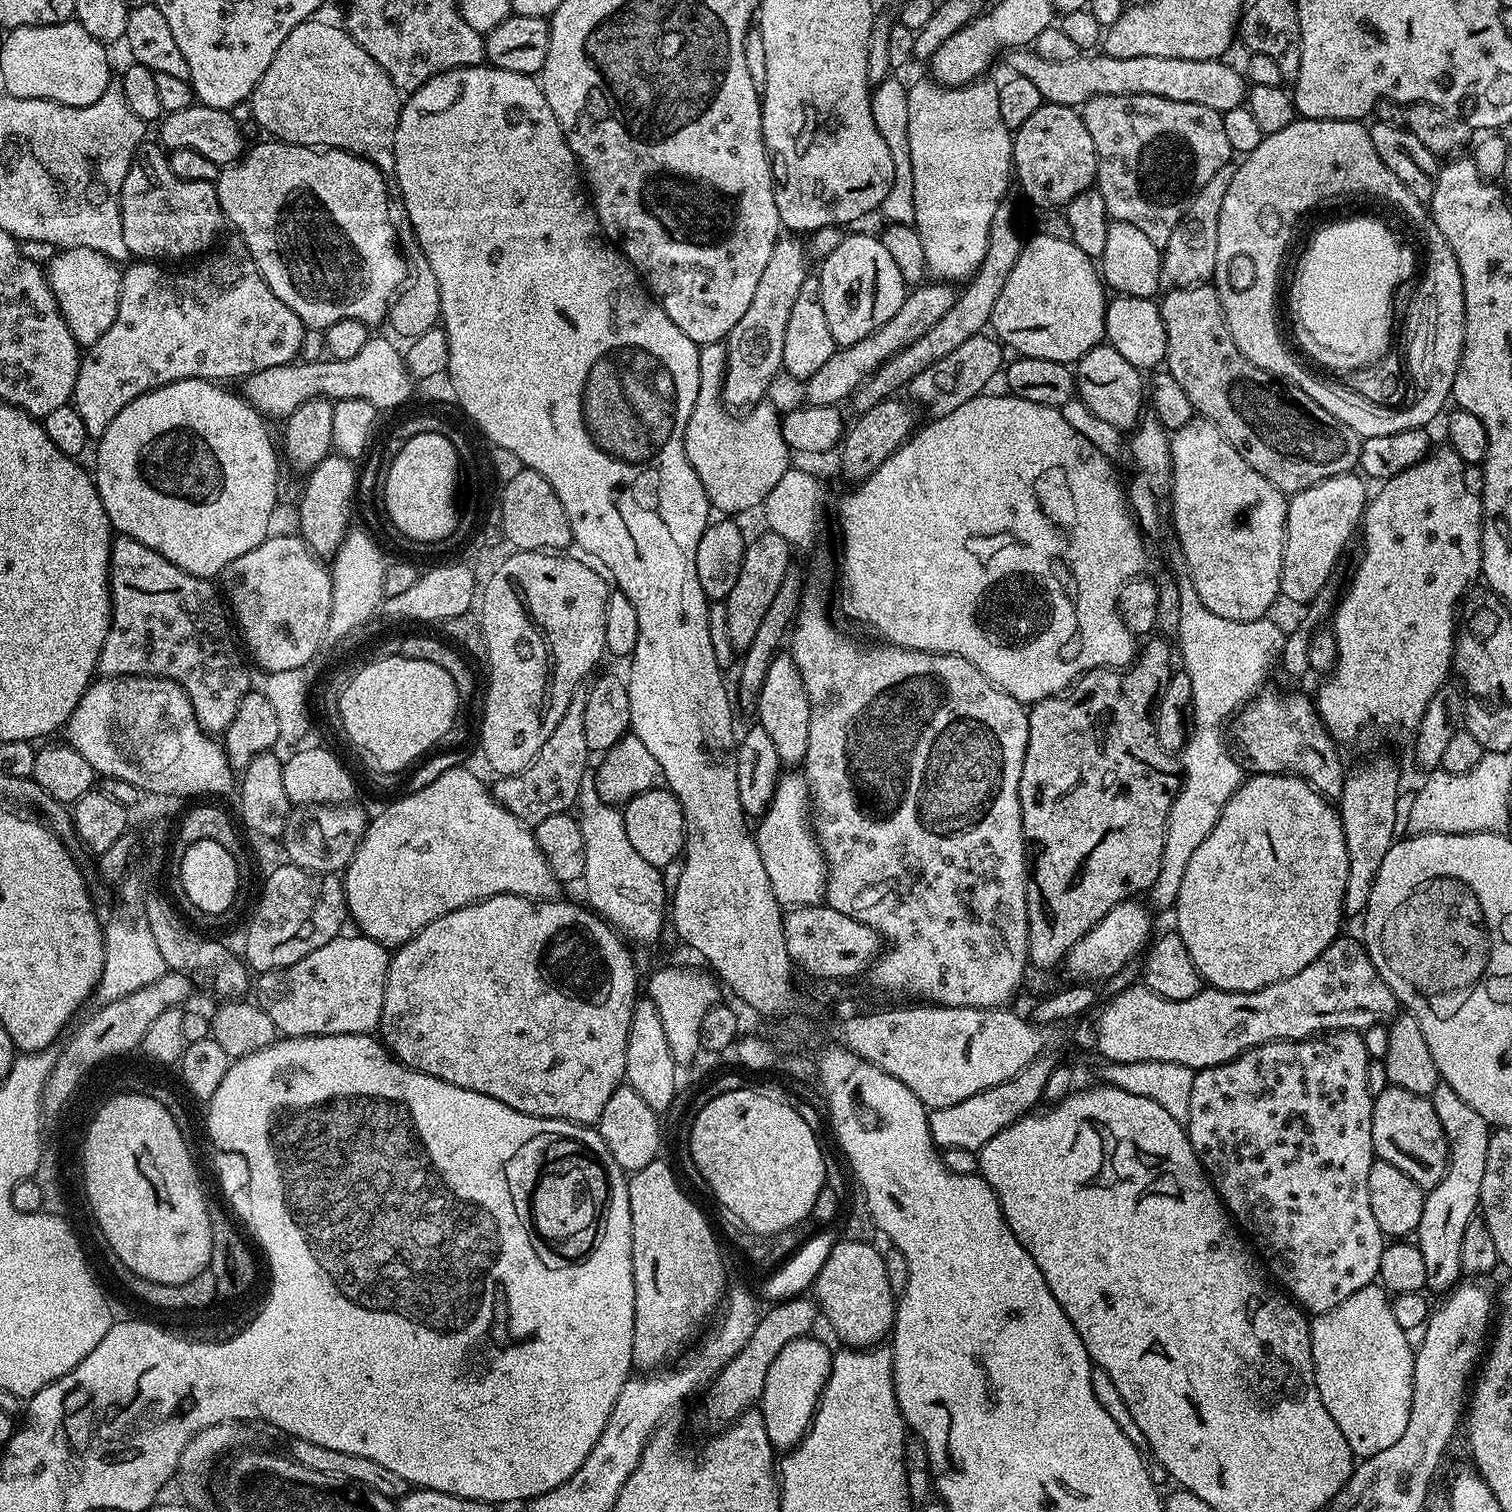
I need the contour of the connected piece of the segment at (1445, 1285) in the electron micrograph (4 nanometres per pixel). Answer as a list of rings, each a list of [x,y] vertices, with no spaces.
[[[1441,1082],[1434,1086],[1430,1099],[1434,1114],[1438,1114],[1438,1122],[1442,1122],[1442,1130],[1446,1134],[1448,1165],[1442,1179],[1434,1187],[1427,1189],[1422,1222],[1418,1222],[1416,1227],[1414,1243],[1426,1265],[1427,1291],[1444,1294],[1462,1276],[1462,1234],[1466,1234],[1466,1226],[1477,1215],[1480,1206],[1482,1177],[1486,1171],[1486,1150],[1490,1146],[1493,1129],[1486,1118],[1478,1114],[1478,1110],[1473,1110],[1467,1102],[1462,1102],[1462,1098],[1458,1098],[1457,1092],[1448,1084]]]

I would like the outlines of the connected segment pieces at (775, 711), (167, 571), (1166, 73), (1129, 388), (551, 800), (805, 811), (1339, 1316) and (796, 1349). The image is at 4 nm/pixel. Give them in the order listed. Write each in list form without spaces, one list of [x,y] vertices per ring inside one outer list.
[[[778,651],[770,662],[761,694],[756,702],[754,716],[762,730],[766,730],[766,734],[770,734],[774,741],[781,765],[803,765],[806,746],[810,746],[810,702],[806,686],[802,686],[802,674],[798,674],[798,666],[791,651]]]
[[[117,535],[112,542],[108,579],[112,590],[112,621],[106,642],[102,642],[102,654],[96,663],[99,675],[164,676],[187,690],[196,711],[196,720],[205,732],[222,734],[226,731],[250,684],[248,668],[244,665],[246,656],[234,631],[221,589],[211,579],[186,574],[186,570],[174,566],[174,562],[162,558],[162,554],[150,550],[150,546],[142,546],[142,542],[122,535]]]
[[[1017,48],[1009,51],[1008,64],[1017,76],[1030,78],[1038,86],[1049,104],[1082,106],[1095,96],[1156,96],[1171,101],[1190,102],[1208,106],[1223,114],[1226,110],[1241,107],[1247,97],[1248,83],[1245,75],[1224,60],[1154,58],[1110,58],[1103,54],[1077,54],[1070,62],[1050,62],[1034,50]]]
[[[1108,342],[1094,346],[1074,365],[1076,396],[1098,419],[1112,428],[1131,429],[1141,415],[1140,407],[1146,404],[1146,380],[1141,369],[1135,368]]]
[[[577,690],[572,693],[570,706],[566,706],[566,714],[562,714],[562,722],[554,726],[554,734],[542,742],[542,750],[538,750],[534,759],[521,772],[500,776],[497,784],[491,785],[492,797],[529,826],[550,818],[550,814],[568,812],[577,803],[582,774],[590,768],[582,714],[586,714],[586,691]]]
[[[792,770],[789,774],[781,775],[780,784],[774,790],[772,801],[764,815],[759,817],[755,825],[754,835],[758,854],[762,854],[762,866],[766,866],[766,878],[770,878],[770,890],[774,890],[774,898],[789,909],[801,908],[807,904],[818,904],[826,896],[826,865],[816,833],[810,823],[810,793],[807,779],[799,771]]]
[[[1379,1283],[1367,1284],[1362,1290],[1350,1294],[1350,1298],[1346,1298],[1346,1302],[1334,1306],[1334,1310],[1319,1313],[1311,1321],[1310,1327],[1312,1329],[1312,1357],[1314,1358],[1314,1378],[1318,1386],[1318,1398],[1322,1398],[1322,1406],[1326,1406],[1326,1411],[1330,1414],[1330,1418],[1334,1418],[1338,1430],[1342,1430],[1342,1438],[1346,1438],[1353,1457],[1367,1458],[1379,1454],[1382,1450],[1387,1450],[1389,1446],[1394,1446],[1394,1442],[1398,1442],[1398,1438],[1402,1438],[1402,1433],[1406,1431],[1406,1422],[1410,1422],[1416,1353],[1413,1341],[1408,1341],[1411,1340],[1409,1333],[1404,1332],[1402,1326],[1398,1326],[1398,1321],[1394,1319],[1394,1310],[1389,1293]]]
[[[809,1334],[800,1336],[796,1340],[791,1340],[778,1353],[778,1358],[770,1362],[770,1374],[766,1374],[766,1386],[760,1396],[758,1411],[762,1414],[766,1434],[770,1438],[773,1449],[791,1450],[799,1444],[804,1437],[809,1425],[812,1424],[812,1415],[816,1412],[816,1403],[820,1400],[822,1390],[828,1381],[828,1375],[832,1372],[833,1349],[828,1349],[820,1340],[815,1340],[815,1335]]]

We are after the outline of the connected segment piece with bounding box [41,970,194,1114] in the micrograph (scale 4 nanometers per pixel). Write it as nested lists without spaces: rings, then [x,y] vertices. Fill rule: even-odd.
[[[165,971],[160,979],[156,979],[142,990],[132,991],[120,999],[107,1001],[100,1006],[92,1016],[88,1017],[70,1036],[64,1048],[59,1049],[55,1065],[44,1084],[41,1096],[41,1107],[45,1113],[62,1109],[62,1101],[66,1101],[79,1091],[80,1085],[85,1081],[90,1067],[96,1060],[106,1054],[121,1052],[127,1055],[143,1043],[146,1030],[153,1024],[162,1011],[183,1005],[188,999],[194,986],[193,977],[189,973]]]

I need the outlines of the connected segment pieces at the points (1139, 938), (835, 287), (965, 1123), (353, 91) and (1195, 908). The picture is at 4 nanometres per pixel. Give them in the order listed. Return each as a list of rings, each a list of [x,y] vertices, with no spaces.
[[[1129,898],[1120,904],[1115,904],[1082,939],[1074,942],[1074,946],[1067,954],[1066,965],[1068,964],[1070,971],[1080,975],[1077,977],[1105,976],[1105,978],[1111,978],[1117,976],[1129,967],[1128,962],[1132,955],[1145,947],[1151,937],[1151,911],[1146,904],[1144,906],[1136,900],[1139,899]]]
[[[845,235],[842,246],[838,246],[838,250],[834,250],[834,254],[825,256],[819,268],[822,310],[826,313],[830,334],[834,334],[834,342],[841,348],[866,338],[866,334],[878,330],[878,326],[882,326],[882,322],[890,322],[890,318],[894,318],[894,313],[902,306],[906,295],[904,279],[894,258],[890,258],[886,246],[882,246],[882,242],[875,235]]]
[[[1037,1058],[1030,1061],[1022,1070],[1018,1070],[1014,1078],[998,1086],[990,1086],[990,1090],[970,1094],[970,1098],[962,1102],[954,1102],[954,1106],[931,1109],[928,1113],[928,1125],[932,1141],[936,1144],[937,1149],[965,1148],[976,1152],[994,1134],[998,1134],[1003,1128],[1029,1113],[1038,1100],[1045,1099],[1046,1082],[1050,1078],[1053,1067],[1053,1061],[1048,1061],[1048,1058]]]
[[[313,18],[294,26],[294,30],[290,30],[290,34],[286,34],[286,42],[282,42],[282,46],[278,46],[278,54],[274,54],[270,66],[266,66],[266,74],[262,74],[258,86],[252,91],[250,97],[252,112],[250,112],[250,116],[251,119],[256,120],[261,130],[265,133],[268,132],[269,137],[283,140],[286,144],[307,144],[318,149],[337,148],[343,152],[353,152],[356,156],[369,160],[380,172],[392,174],[396,171],[394,134],[398,130],[398,122],[402,118],[400,99],[402,99],[402,93],[399,88],[394,86],[394,82],[386,74],[386,70],[382,70],[382,66],[378,62],[374,62],[374,58],[370,58],[370,54],[366,54],[366,50],[362,50],[362,46],[358,46],[358,42],[354,42],[350,33],[343,27],[337,26],[335,28],[332,24],[323,24],[320,18]]]
[[[1262,772],[1247,777],[1237,788],[1235,794],[1226,802],[1220,811],[1218,822],[1210,834],[1190,854],[1190,862],[1186,862],[1186,870],[1182,874],[1182,890],[1178,890],[1178,898],[1174,905],[1176,924],[1174,930],[1186,942],[1186,950],[1198,970],[1201,981],[1224,992],[1257,992],[1274,982],[1282,982],[1282,978],[1290,978],[1290,974],[1298,974],[1298,970],[1306,970],[1330,942],[1341,935],[1340,920],[1344,915],[1344,891],[1346,890],[1346,874],[1348,859],[1346,858],[1346,834],[1342,834],[1342,822],[1337,805],[1328,797],[1316,792],[1300,776],[1281,774],[1279,772]]]

